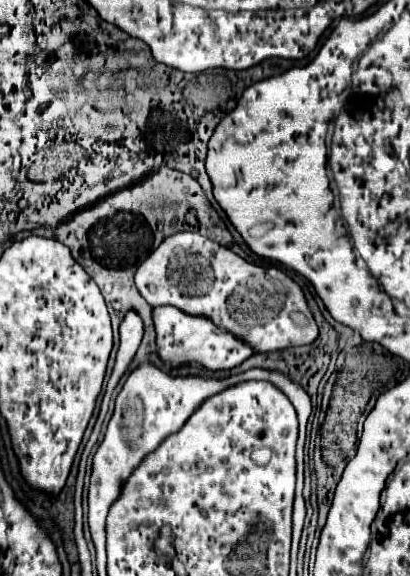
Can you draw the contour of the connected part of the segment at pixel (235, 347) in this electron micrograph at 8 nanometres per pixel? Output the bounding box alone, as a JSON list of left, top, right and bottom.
[154,307,254,371]

